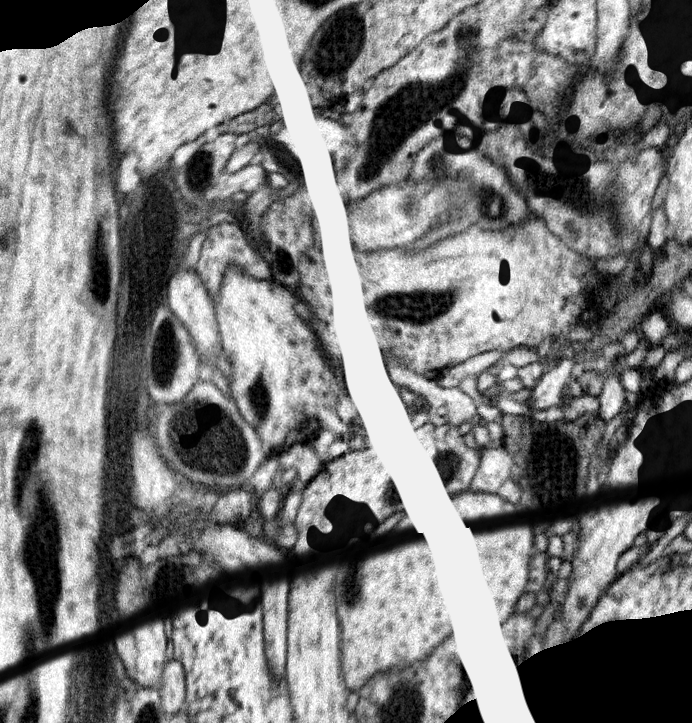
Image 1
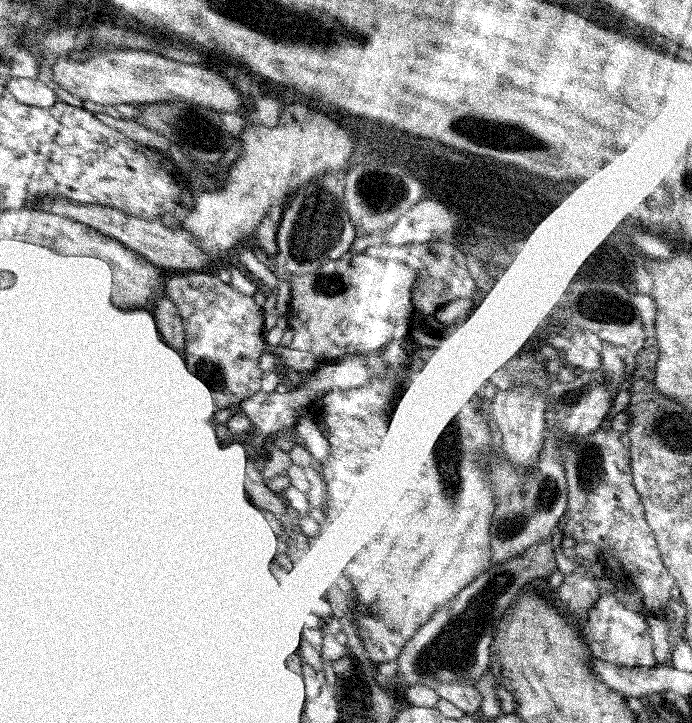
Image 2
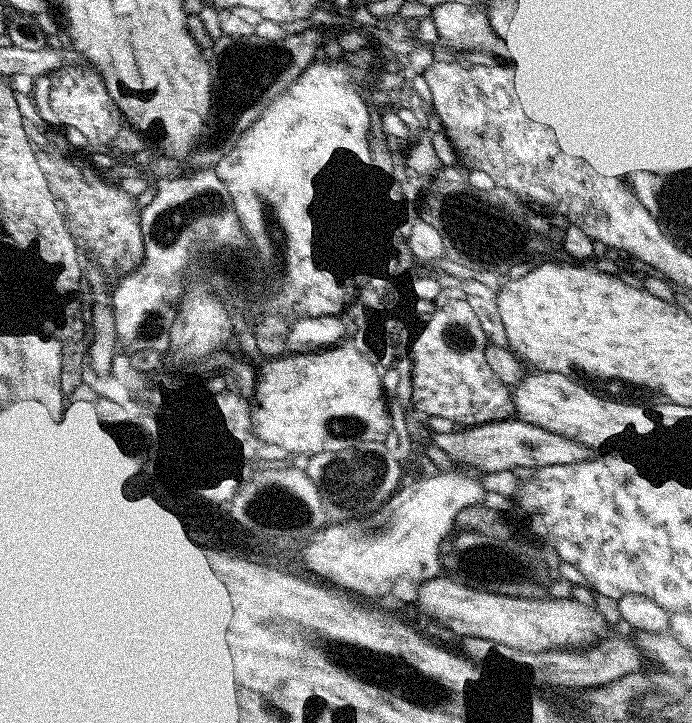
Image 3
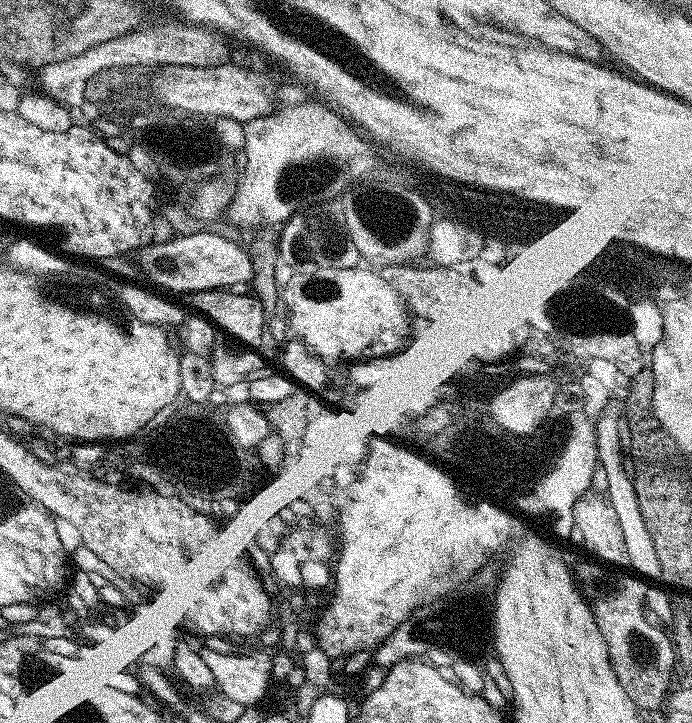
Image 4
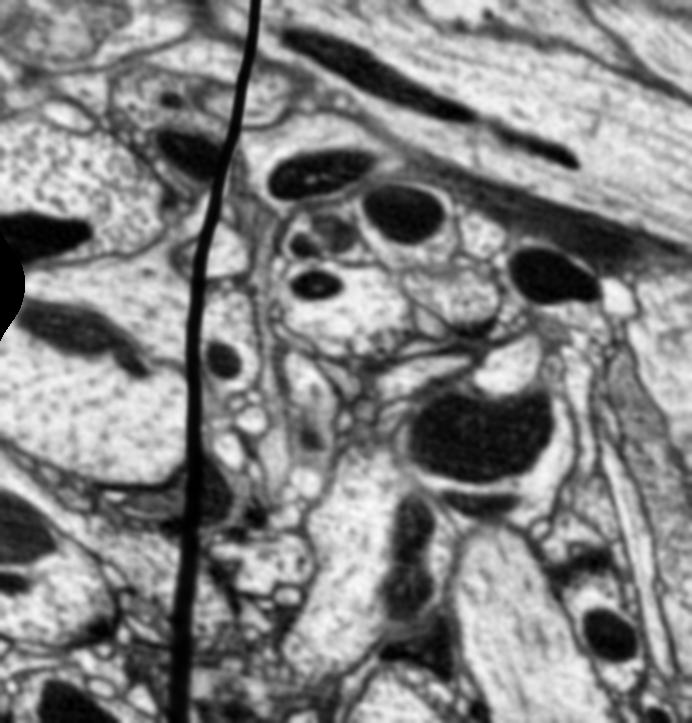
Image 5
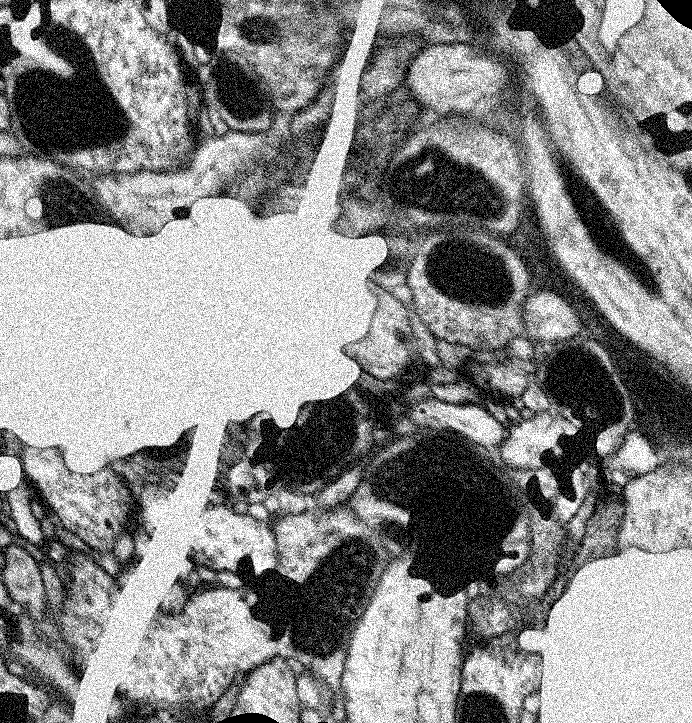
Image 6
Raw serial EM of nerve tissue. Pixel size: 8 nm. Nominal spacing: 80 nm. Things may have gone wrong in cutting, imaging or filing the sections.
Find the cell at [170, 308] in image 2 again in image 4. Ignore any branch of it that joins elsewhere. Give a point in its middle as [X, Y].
[196, 335]

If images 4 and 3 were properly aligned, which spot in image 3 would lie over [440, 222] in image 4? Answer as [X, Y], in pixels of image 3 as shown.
[219, 504]

